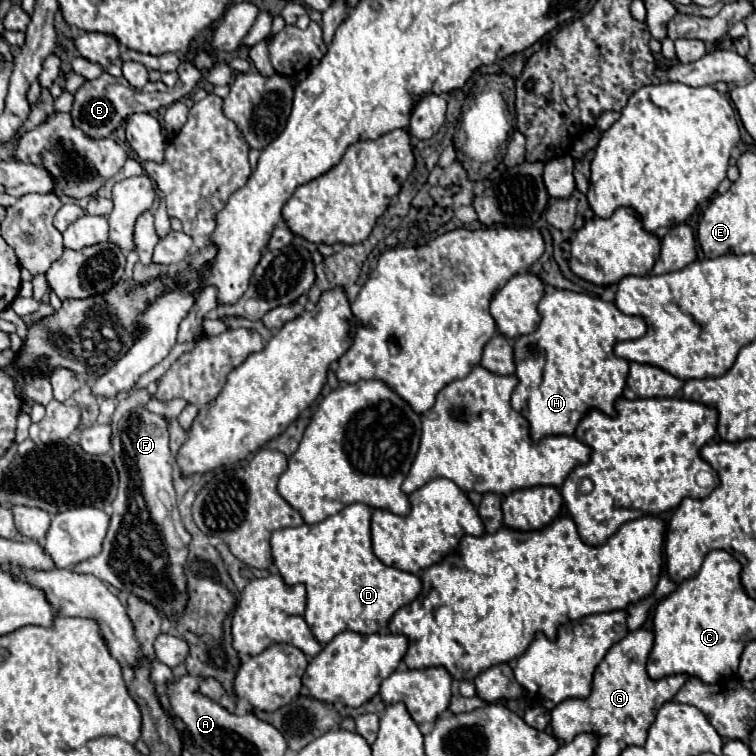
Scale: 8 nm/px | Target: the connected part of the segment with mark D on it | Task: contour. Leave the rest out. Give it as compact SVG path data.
M350 504L318 524L282 528L272 534L272 556L280 576L286 584L304 584L308 590L304 618L320 644L328 644L346 630L358 634L386 630L394 612L416 600L422 590L416 574L390 568L374 556L370 522L370 506Z

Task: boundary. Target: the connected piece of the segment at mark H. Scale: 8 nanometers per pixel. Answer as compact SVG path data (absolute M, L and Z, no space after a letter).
M550 290L538 304L542 316L540 326L526 336L518 336L514 342L516 378L520 380L512 394L512 408L530 422L532 440L540 440L550 434L572 436L578 422L590 410L600 410L606 416L616 416L616 400L622 396L626 386L630 362L614 354L614 346L624 340L636 340L646 334L646 320L642 316L628 316L616 308L614 302L606 302L588 294L570 290Z

